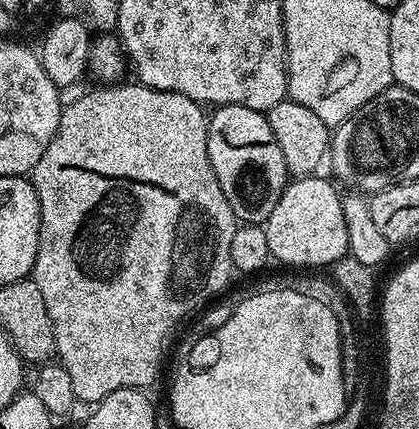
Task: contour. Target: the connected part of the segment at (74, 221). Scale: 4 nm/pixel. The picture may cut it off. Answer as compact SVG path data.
M104 83L92 87L89 93L81 95L60 110L60 126L50 139L50 147L42 151L42 159L32 168L30 180L40 200L40 238L38 239L38 255L30 274L31 280L38 283L38 291L42 291L42 300L46 302L46 312L50 315L50 323L54 327L56 340L56 357L64 365L71 378L73 395L77 402L105 401L111 393L119 389L143 390L144 385L152 385L160 373L160 364L164 361L164 348L168 345L168 336L172 328L187 313L200 309L215 293L220 293L234 277L232 260L230 259L230 242L234 240L237 227L234 211L230 211L230 203L226 203L226 195L222 195L222 187L218 187L218 179L214 175L214 167L210 167L210 159L206 151L208 138L208 117L201 102L190 99L174 91L151 89L148 85L131 83Z

